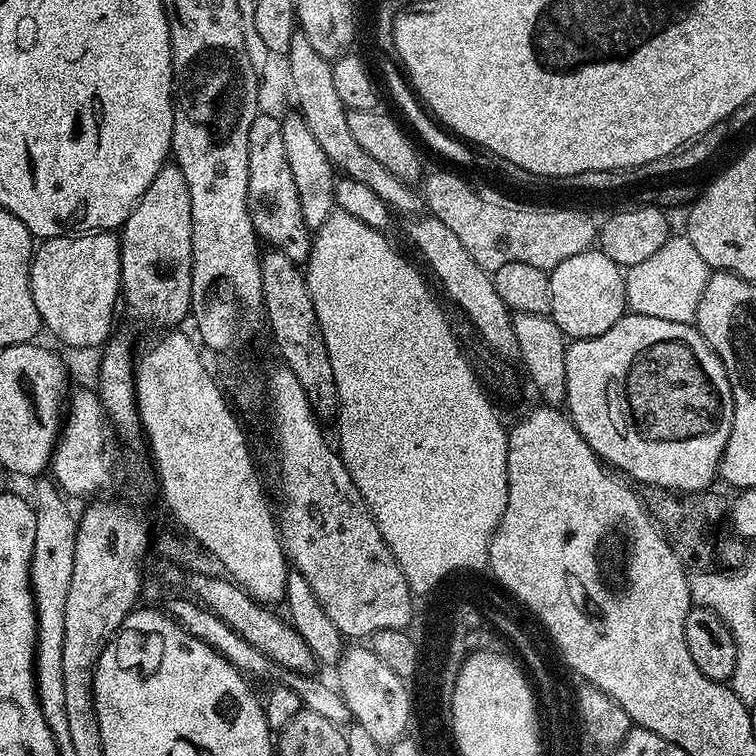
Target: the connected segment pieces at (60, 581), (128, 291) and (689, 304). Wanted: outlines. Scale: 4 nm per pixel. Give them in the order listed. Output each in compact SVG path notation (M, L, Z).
M44 479L39 481L40 501L34 504L36 537L32 555L32 597L36 603L36 697L56 741L67 742L70 725L66 722L66 689L62 679L62 638L66 638L66 596L70 594L70 578L74 575L78 520L74 512L72 516L69 501L60 489L51 479Z
M175 162L165 164L162 170L150 182L146 194L128 216L122 226L120 238L120 282L122 300L140 320L153 320L168 330L180 326L189 319L192 311L192 215L190 214L190 190L186 178Z
M669 235L668 241L650 258L638 262L634 267L627 269L624 285L626 286L626 298L628 308L638 314L646 314L650 318L666 318L666 322L682 322L692 324L698 314L698 302L706 290L706 282L710 275L710 269L706 262L702 262L702 254L694 250L694 242L690 242L687 235Z

